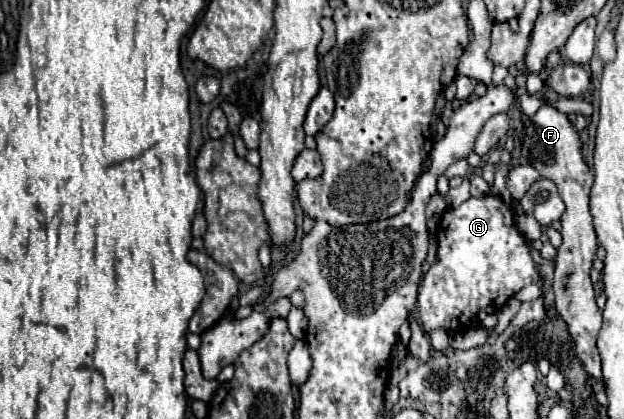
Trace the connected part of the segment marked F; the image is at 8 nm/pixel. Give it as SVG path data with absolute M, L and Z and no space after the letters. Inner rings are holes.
M543 105L533 117L525 119L523 123L523 155L525 159L539 169L539 173L547 179L551 179L563 201L565 201L565 215L561 217L561 237L563 237L563 243L559 247L559 253L557 253L557 267L555 267L555 277L553 277L553 293L555 293L555 307L559 311L559 315L563 317L563 321L567 323L567 329L571 333L571 339L575 343L575 351L587 371L587 375L591 375L593 379L597 379L601 385L605 385L605 381L601 381L601 357L599 357L599 351L597 351L597 335L599 335L599 329L601 329L601 311L599 307L595 305L595 293L593 293L593 285L591 285L591 279L589 279L589 271L591 271L591 265L593 265L593 259L595 259L595 251L599 247L597 243L597 235L595 235L595 229L593 229L593 217L591 217L591 211L589 211L589 189L593 185L593 177L589 173L589 167L585 165L583 157L581 157L581 141L579 141L579 135L575 131L575 127L567 121L567 115L555 111L553 107L547 107Z

